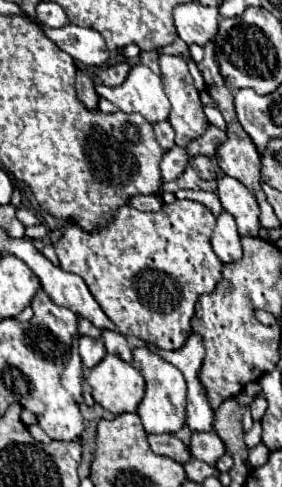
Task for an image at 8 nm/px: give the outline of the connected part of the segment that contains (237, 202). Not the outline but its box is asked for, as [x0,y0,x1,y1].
[219,177,259,237]

